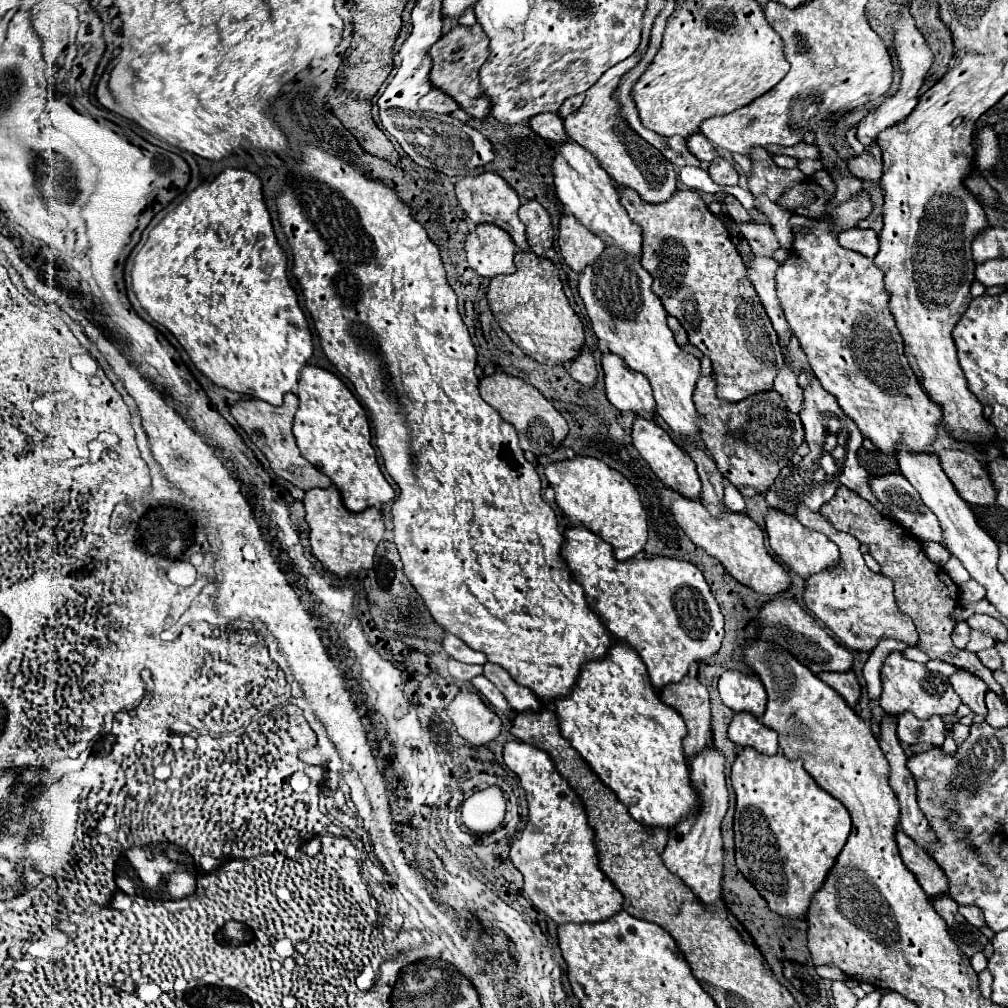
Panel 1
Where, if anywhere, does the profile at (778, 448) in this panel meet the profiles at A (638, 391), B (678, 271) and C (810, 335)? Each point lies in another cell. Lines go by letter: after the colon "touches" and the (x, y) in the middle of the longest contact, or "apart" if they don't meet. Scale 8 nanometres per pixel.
A: apart
B: touches (734, 401)
C: apart

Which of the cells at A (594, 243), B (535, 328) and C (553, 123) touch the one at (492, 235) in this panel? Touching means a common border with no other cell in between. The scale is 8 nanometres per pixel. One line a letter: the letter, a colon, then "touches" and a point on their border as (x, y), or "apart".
A: apart
B: touches (508, 273)
C: apart

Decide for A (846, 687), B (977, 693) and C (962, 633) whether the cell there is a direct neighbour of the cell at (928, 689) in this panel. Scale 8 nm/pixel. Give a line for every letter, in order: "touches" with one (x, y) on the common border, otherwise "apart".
A: apart
B: touches (955, 690)
C: apart

